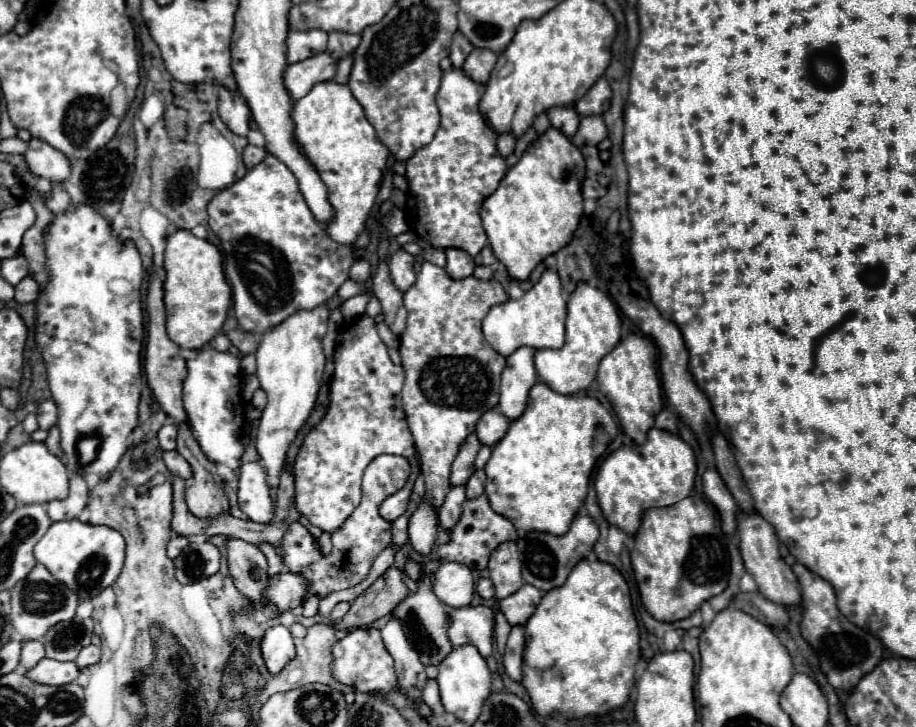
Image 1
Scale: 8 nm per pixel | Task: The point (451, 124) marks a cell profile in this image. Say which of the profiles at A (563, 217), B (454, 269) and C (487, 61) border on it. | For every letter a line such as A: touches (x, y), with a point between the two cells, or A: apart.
A: touches (481, 205)
B: touches (462, 249)
C: touches (471, 77)

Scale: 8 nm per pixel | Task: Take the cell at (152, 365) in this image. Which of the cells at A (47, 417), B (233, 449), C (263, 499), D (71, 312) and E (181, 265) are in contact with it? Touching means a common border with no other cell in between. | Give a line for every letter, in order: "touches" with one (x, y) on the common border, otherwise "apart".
A: apart
B: touches (181, 394)
C: apart
D: touches (145, 320)
E: touches (165, 311)

